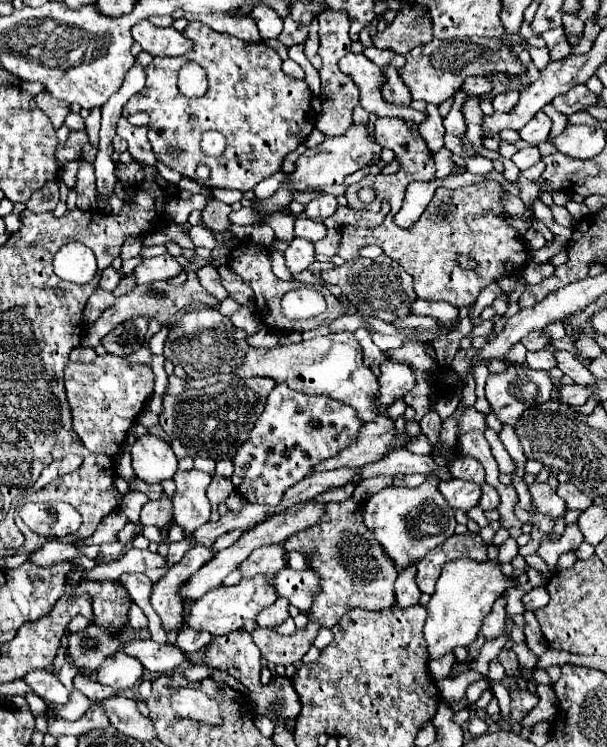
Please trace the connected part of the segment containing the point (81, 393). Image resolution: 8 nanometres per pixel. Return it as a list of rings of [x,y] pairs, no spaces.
[[[106,354],[90,364],[70,362],[64,370],[68,404],[72,406],[74,430],[84,446],[94,454],[120,454],[130,428],[154,392],[154,374],[146,364],[128,364],[124,358]]]

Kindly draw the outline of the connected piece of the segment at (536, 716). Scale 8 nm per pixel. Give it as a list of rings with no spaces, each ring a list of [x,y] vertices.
[[[538,684],[536,686],[536,692],[538,692],[538,706],[526,714],[526,718],[522,720],[522,726],[524,728],[532,728],[536,726],[538,722],[552,722],[554,716],[558,714],[558,700],[554,698],[554,690],[552,686],[546,686],[546,684]]]

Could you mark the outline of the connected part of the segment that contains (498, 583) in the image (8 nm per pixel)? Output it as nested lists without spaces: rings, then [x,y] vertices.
[[[460,558],[448,562],[436,582],[436,590],[426,604],[426,624],[424,624],[424,638],[428,642],[428,652],[432,660],[442,658],[444,654],[452,652],[456,646],[470,646],[482,626],[482,620],[490,614],[498,596],[504,596],[508,588],[518,586],[514,578],[502,574],[500,562],[486,560],[474,562],[468,558]]]

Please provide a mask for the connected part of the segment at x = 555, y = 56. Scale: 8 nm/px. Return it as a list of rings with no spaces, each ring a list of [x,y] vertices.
[[[564,28],[546,30],[546,32],[542,34],[542,38],[544,38],[544,42],[546,42],[548,50],[550,50],[550,58],[552,58],[552,60],[562,60],[562,58],[570,56],[572,50],[570,50],[570,44],[568,44],[568,40],[566,40],[566,36],[564,36]]]

